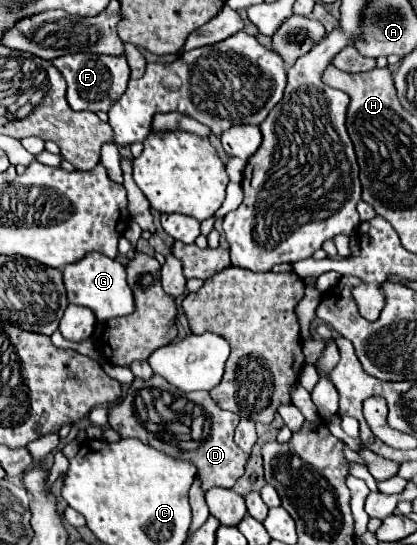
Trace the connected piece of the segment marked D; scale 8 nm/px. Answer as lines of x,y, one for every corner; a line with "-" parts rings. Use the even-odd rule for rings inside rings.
153,375
149,381
135,379
127,391
127,397
109,409
109,425
121,437
135,437
171,457
191,461
197,467
197,477
201,477
203,491
211,487
231,489
243,475
249,455
243,453
233,441
237,423
237,413
219,409
207,391
179,391
161,375
-
197,419
203,421
203,427
195,431

